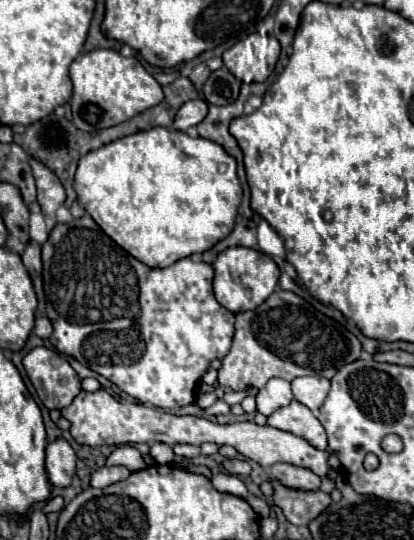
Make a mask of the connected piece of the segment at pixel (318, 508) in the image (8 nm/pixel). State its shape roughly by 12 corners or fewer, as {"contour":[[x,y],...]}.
{"contour":[[276,480],[274,504],[292,524],[308,524],[330,496],[290,490]]}

